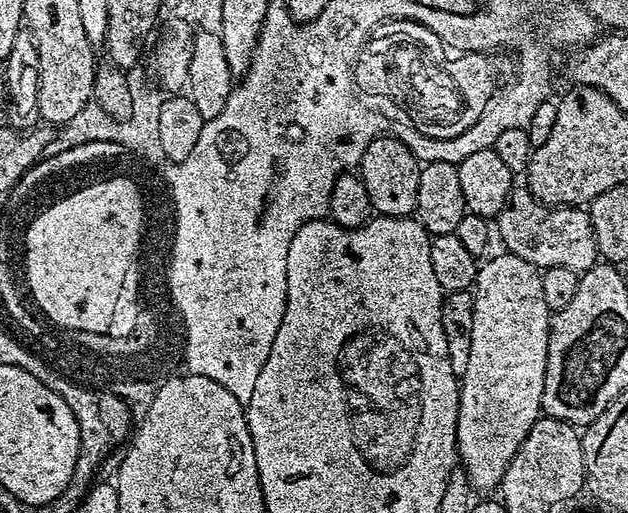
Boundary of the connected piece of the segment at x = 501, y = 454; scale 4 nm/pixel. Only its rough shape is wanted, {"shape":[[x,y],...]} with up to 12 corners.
{"shape":[[535,265],[477,268],[456,451],[495,490],[542,416]]}

